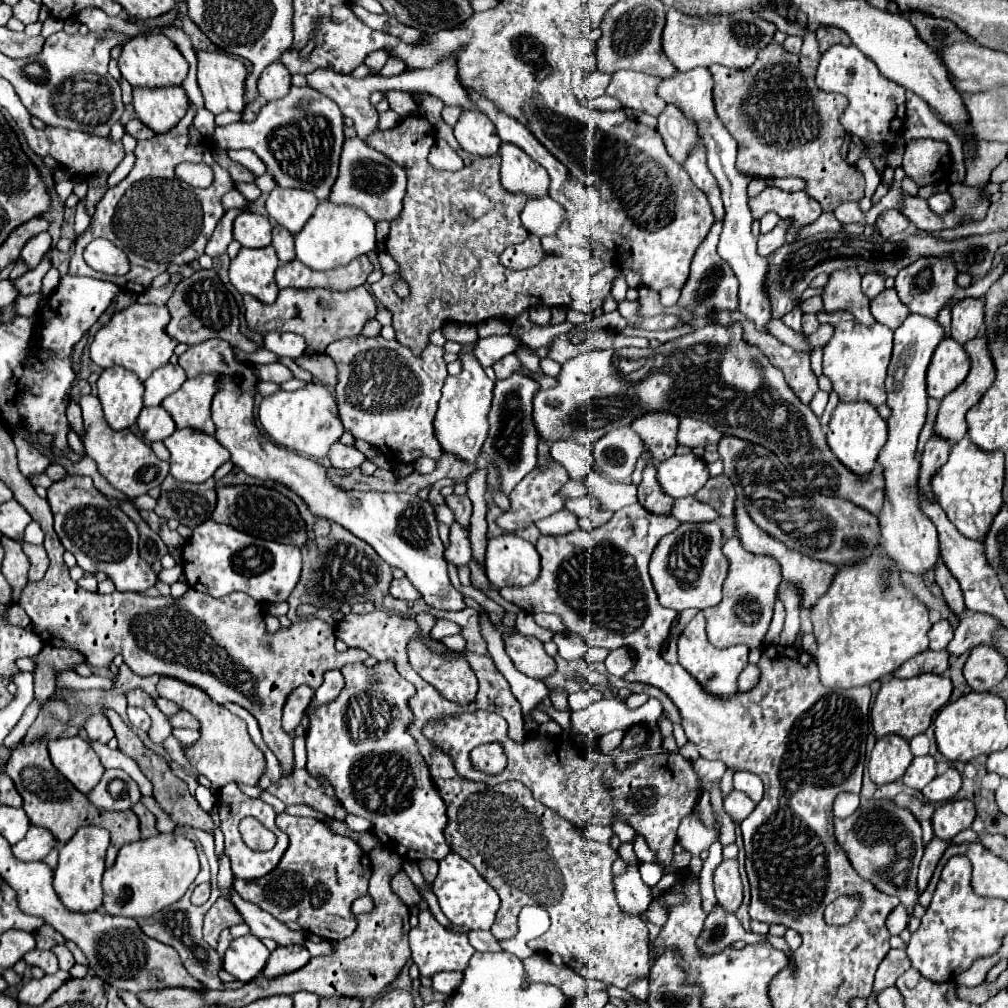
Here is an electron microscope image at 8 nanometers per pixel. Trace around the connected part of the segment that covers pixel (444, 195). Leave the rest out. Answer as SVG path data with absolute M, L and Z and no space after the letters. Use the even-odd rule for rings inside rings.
M411 114L397 126L379 130L367 140L371 148L401 164L409 180L403 198L403 212L395 222L391 222L387 248L399 262L399 276L407 280L411 294L399 298L391 290L395 276L383 276L379 282L371 284L371 292L387 310L393 312L397 340L409 346L415 354L421 354L429 334L439 330L447 320L461 324L479 324L489 318L513 320L523 310L537 304L569 305L571 288L579 278L579 266L573 260L569 260L569 274L563 272L563 266L553 266L551 270L551 264L527 270L505 268L499 260L501 252L529 236L519 220L529 198L525 194L513 194L501 186L499 156L477 160L457 172L433 168L427 160L433 146L433 134L435 130L425 116ZM459 192L485 194L493 202L493 208L479 212L479 204L473 204L473 200L459 200Z

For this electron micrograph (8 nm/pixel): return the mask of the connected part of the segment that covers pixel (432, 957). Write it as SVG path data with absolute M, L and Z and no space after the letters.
M429 910L419 912L419 926L409 932L409 944L413 952L413 962L419 966L419 972L427 978L431 978L435 972L443 970L459 970L463 972L467 968L467 962L475 954L475 948L469 944L465 934L453 932L445 926L441 926Z

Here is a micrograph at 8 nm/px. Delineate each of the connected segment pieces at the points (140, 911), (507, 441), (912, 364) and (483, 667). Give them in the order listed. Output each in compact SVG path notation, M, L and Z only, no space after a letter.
M157 834L147 840L137 840L119 850L111 868L103 874L103 908L109 916L143 918L153 916L175 904L191 886L199 872L199 856L195 844L177 834Z
M521 370L513 372L505 380L495 382L493 390L493 404L489 410L489 434L483 444L483 452L491 460L491 464L499 472L499 486L497 490L503 494L511 494L511 490L523 480L525 474L529 474L531 468L537 464L537 442L539 432L533 422L533 396L539 390L539 382L531 378L529 374L523 374Z
M909 314L905 322L895 330L895 346L893 358L887 370L887 406L893 410L889 422L889 436L879 452L879 464L883 466L885 474L885 506L879 514L881 526L881 546L887 554L897 562L899 568L921 576L931 572L937 566L941 556L941 546L937 538L937 530L933 522L919 510L919 492L917 492L917 478L919 478L919 462L915 460L917 438L925 424L927 412L927 392L925 392L925 370L929 366L931 354L935 346L945 338L943 326L927 316Z
M461 652L467 654L467 660L479 678L479 692L477 700L467 706L467 712L475 712L479 708L501 714L507 724L509 724L509 738L515 740L517 744L523 742L525 730L523 730L523 718L521 718L521 704L517 698L511 694L511 688L507 686L507 680L499 670L495 668L493 660L487 656L477 656L471 652Z

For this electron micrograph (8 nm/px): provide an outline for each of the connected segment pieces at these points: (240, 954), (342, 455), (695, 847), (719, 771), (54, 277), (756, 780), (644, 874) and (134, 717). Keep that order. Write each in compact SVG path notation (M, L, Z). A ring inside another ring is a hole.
M247 934L231 942L223 958L225 962L223 968L237 980L249 982L263 970L269 954L271 952L265 948L265 944L259 938Z
M335 442L335 446L331 446L331 450L329 450L329 460L331 460L333 468L351 470L351 468L361 466L361 462L365 462L367 458L355 446L345 446L341 442Z
M691 814L691 818L685 818L679 826L679 844L693 854L691 866L695 868L695 874L699 874L699 854L703 850L707 850L715 840L717 840L717 830L709 830L705 828L695 814Z
M697 758L693 762L695 772L699 774L699 778L703 778L703 788L711 790L713 780L719 780L725 772L725 764L721 760L705 760L705 758Z
M51 266L51 270L45 274L45 278L43 278L43 294L53 294L55 292L55 288L57 288L57 284L59 284L59 272L57 272L57 268L55 266Z
M735 772L733 776L733 786L737 790L743 790L745 794L749 794L749 798L753 798L753 802L759 802L759 798L763 798L763 782L759 776L751 774L751 772Z
M647 862L647 864L641 864L639 866L639 872L641 872L641 878L647 886L655 886L661 878L663 878L663 872L665 868L661 864L655 864L655 862Z
M129 706L129 708L127 708L127 716L129 716L129 720L131 720L133 726L143 728L143 730L149 730L151 720L149 720L149 716L147 716L145 710L141 710L141 708L131 708L131 706Z

